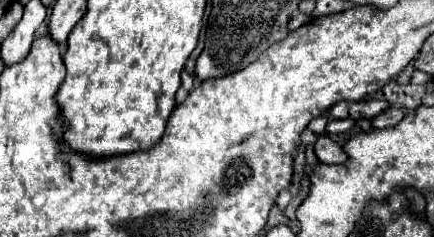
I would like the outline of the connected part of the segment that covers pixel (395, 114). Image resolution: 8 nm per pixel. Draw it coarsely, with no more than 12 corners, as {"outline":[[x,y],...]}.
{"outline":[[385,109],[371,119],[375,129],[393,127],[401,121],[401,109]]}

